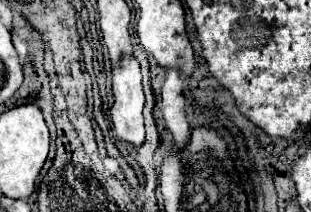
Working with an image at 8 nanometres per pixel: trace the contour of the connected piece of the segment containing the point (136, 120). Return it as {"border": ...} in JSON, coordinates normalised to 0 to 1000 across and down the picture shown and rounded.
{"border":[[[392,264],[386,302],[360,321],[360,453],[367,491],[354,547],[373,632],[431,689],[450,689],[463,670],[463,434],[450,311],[431,264]]]}

